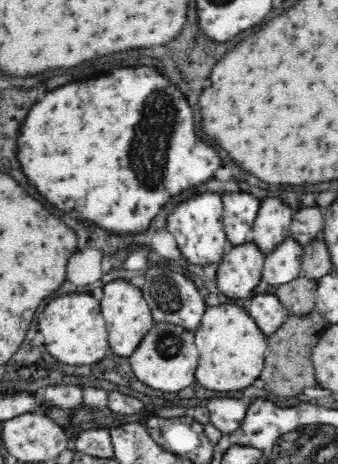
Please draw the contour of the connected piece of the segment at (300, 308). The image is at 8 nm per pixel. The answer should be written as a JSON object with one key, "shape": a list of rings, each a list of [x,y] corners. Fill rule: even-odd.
{"shape":[[[299,275],[288,283],[276,286],[275,294],[290,314],[304,316],[315,309],[317,280]]]}

